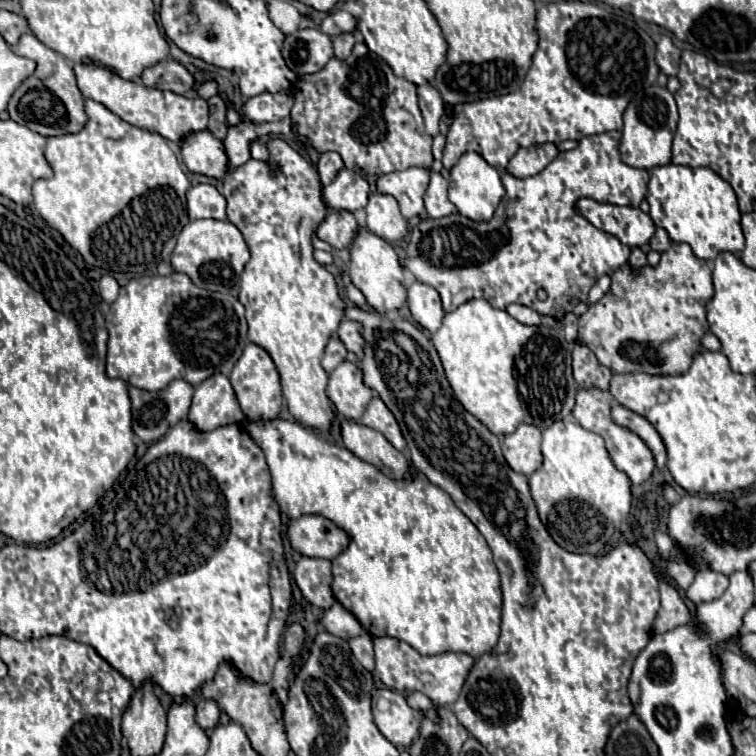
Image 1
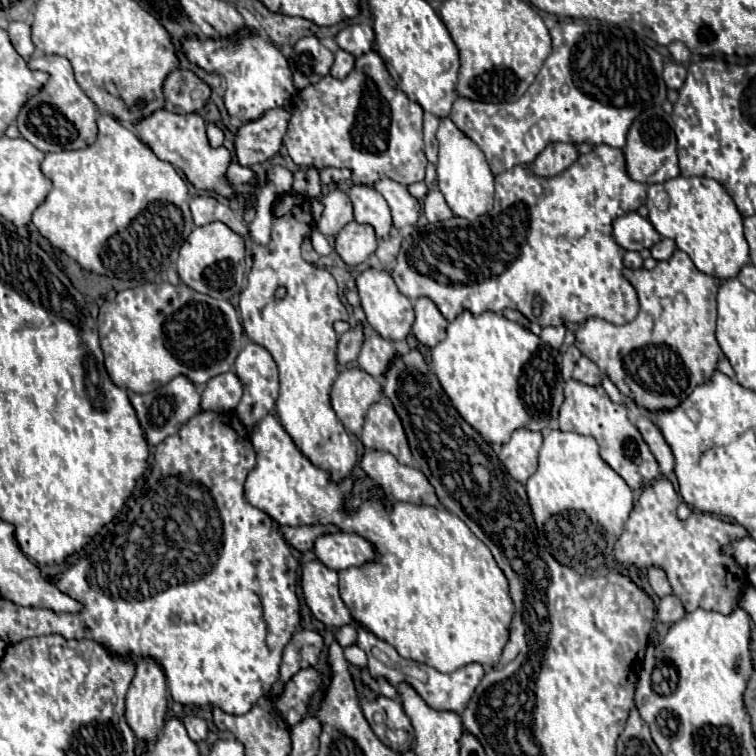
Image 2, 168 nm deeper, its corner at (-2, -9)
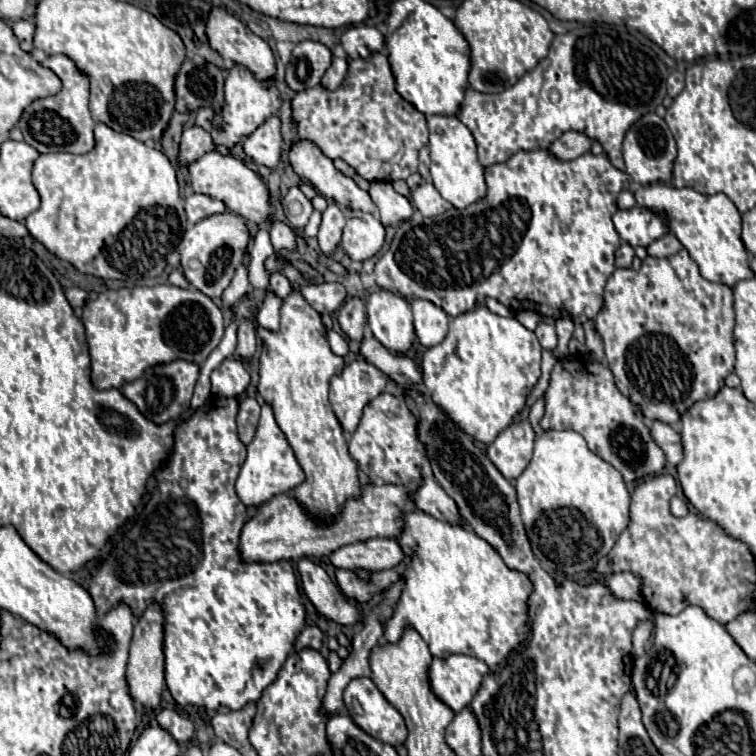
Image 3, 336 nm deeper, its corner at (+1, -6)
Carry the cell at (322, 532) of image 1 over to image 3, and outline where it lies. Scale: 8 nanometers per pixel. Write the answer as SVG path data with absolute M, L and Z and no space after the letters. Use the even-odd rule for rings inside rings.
M372 538L366 542L342 546L330 554L330 562L336 568L364 568L370 572L396 568L402 560L404 552L394 538Z

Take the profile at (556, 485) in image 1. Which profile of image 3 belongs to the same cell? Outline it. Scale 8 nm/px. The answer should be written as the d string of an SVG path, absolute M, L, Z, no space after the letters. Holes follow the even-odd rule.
M546 430L540 438L536 438L534 456L524 472L516 478L516 494L532 552L546 572L572 576L592 570L596 562L610 552L630 520L630 494L624 486L622 474L600 456L590 452L586 440L572 430Z

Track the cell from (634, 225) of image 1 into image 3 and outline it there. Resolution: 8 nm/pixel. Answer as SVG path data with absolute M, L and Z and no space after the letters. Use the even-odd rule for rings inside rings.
M634 206L630 210L618 210L614 214L614 226L620 238L628 242L632 248L636 246L646 248L654 240L670 232L668 222L660 212L654 212L650 208L640 208L640 206Z

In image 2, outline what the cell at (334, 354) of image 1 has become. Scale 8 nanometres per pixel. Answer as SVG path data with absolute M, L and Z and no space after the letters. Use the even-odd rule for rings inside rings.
M353 327L347 333L339 335L339 343L337 343L339 365L349 365L351 361L355 361L359 355L361 343L363 343L363 329L361 327Z

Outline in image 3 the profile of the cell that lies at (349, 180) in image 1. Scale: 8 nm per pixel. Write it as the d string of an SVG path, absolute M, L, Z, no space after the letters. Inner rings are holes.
M328 200L328 208L322 212L322 224L320 224L320 232L318 232L318 246L322 250L324 256L332 256L340 236L342 236L342 228L344 228L344 212L332 202Z

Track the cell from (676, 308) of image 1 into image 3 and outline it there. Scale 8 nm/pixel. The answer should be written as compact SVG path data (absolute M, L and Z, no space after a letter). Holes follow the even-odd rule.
M686 250L670 258L646 256L638 272L616 268L604 288L604 306L596 316L596 330L602 336L606 362L618 390L628 396L648 420L660 420L670 426L678 424L688 404L692 406L698 400L713 397L724 385L724 378L734 370L732 288L704 280L698 274L698 264L694 264Z

